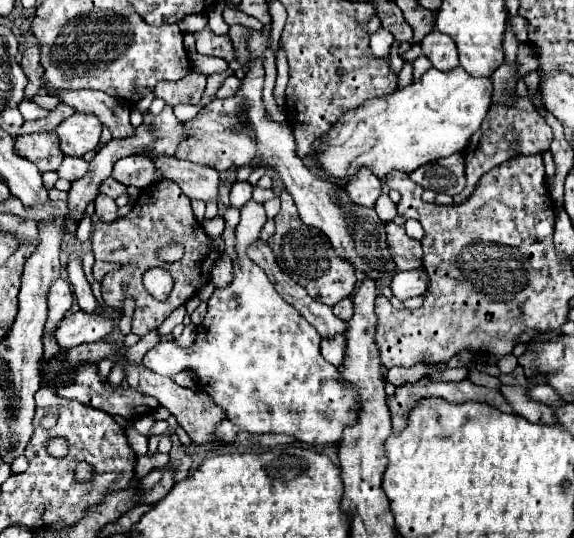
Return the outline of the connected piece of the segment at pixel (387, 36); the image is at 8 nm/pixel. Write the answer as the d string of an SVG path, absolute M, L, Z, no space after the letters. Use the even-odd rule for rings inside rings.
M380 28L378 32L374 32L370 36L370 52L372 52L372 56L378 56L378 58L388 56L392 42L394 42L394 36L386 28Z

